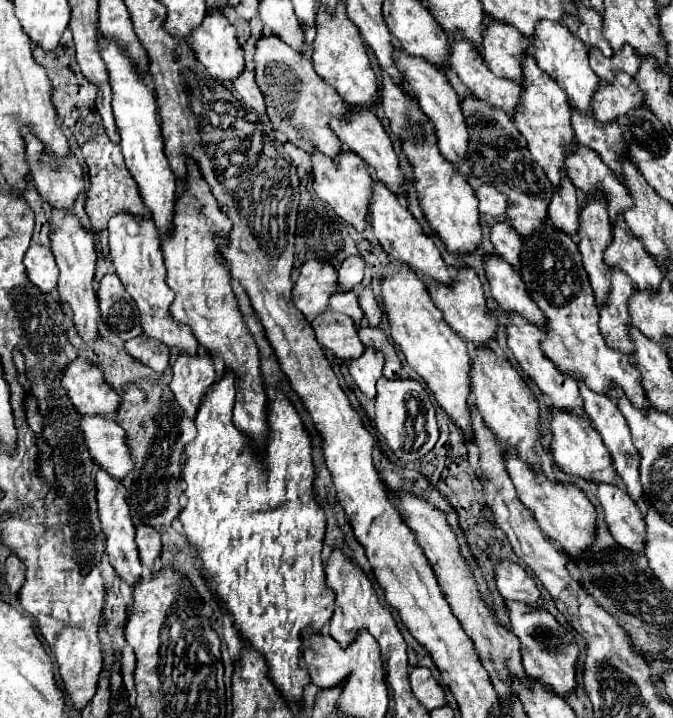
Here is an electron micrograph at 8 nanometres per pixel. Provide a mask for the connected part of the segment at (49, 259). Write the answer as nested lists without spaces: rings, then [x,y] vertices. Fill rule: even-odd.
[[[33,243],[25,253],[25,267],[29,279],[41,291],[51,291],[53,287],[57,287],[57,265],[49,247]]]

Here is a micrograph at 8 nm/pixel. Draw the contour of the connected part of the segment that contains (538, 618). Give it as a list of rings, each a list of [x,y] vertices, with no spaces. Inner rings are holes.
[[[507,601],[507,615],[511,621],[511,633],[517,635],[521,641],[521,655],[523,655],[523,667],[527,675],[543,685],[547,685],[551,691],[555,691],[561,697],[567,697],[575,689],[575,661],[577,661],[577,645],[573,639],[573,633],[563,629],[551,613],[545,609],[535,609],[529,605],[523,605],[519,601]]]

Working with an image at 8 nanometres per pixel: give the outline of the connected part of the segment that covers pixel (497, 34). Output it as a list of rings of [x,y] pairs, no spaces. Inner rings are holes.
[[[491,21],[485,29],[483,39],[483,59],[487,67],[505,79],[523,85],[523,53],[529,53],[531,41],[527,41],[515,27]]]

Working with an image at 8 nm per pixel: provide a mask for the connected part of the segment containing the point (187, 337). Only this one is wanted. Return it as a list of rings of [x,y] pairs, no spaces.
[[[119,211],[109,219],[109,257],[115,265],[121,283],[137,303],[137,309],[141,313],[143,333],[151,339],[159,339],[167,343],[171,349],[177,347],[179,351],[185,349],[191,355],[195,355],[199,347],[195,335],[187,329],[187,325],[175,325],[175,319],[171,317],[169,311],[175,295],[165,283],[165,263],[159,243],[161,243],[159,233],[155,233],[155,223],[151,219],[127,211]]]

